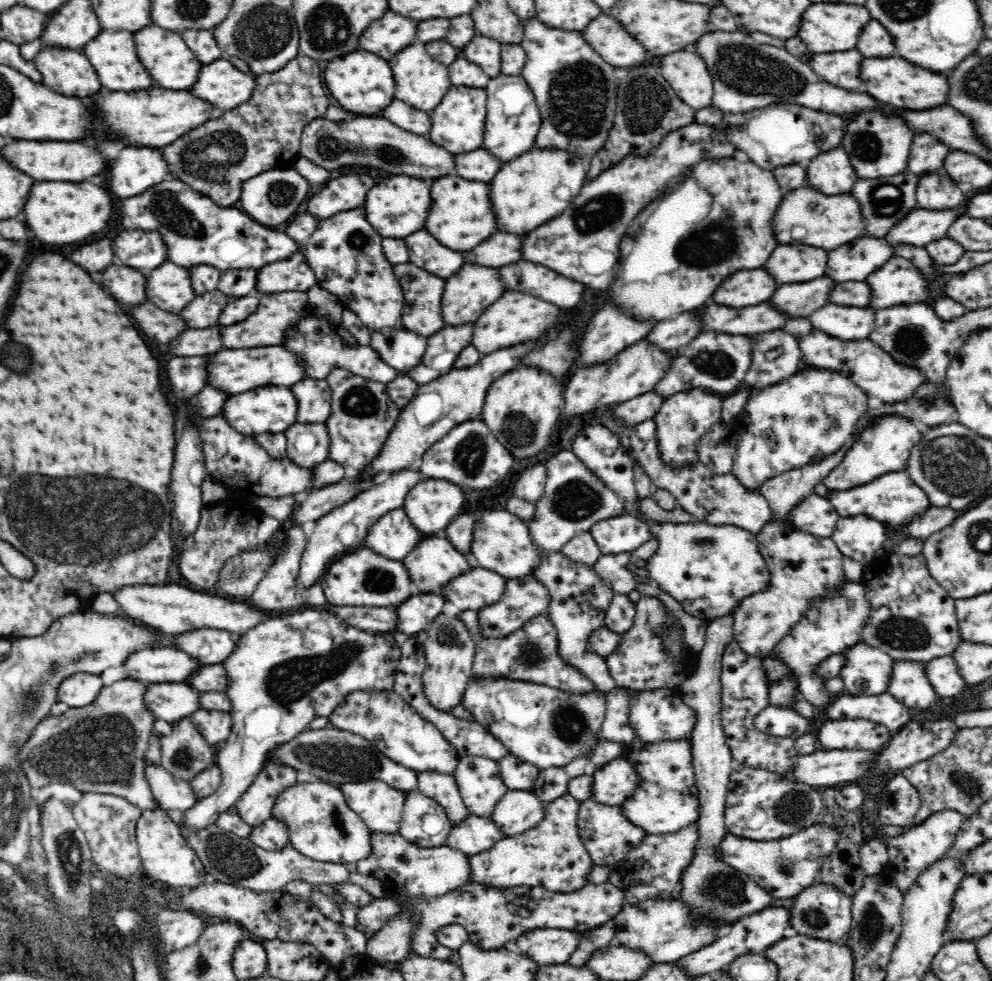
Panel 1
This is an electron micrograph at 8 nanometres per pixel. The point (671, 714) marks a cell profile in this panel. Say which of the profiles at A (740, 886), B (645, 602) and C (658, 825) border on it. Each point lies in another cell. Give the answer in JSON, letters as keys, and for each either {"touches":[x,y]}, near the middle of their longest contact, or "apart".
{"A":{"touches":[689,707]},"B":{"touches":[651,689]},"C":{"touches":[661,739]}}

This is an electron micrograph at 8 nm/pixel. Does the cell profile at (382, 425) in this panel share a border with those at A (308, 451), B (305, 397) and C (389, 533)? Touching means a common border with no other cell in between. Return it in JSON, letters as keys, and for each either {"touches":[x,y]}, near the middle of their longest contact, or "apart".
{"A":{"touches":[329,440]},"B":{"touches":[330,400]},"C":"apart"}

